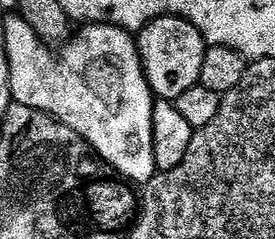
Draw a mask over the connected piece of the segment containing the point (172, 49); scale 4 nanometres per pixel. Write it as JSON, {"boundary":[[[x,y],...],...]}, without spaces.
{"boundary":[[[159,16],[141,28],[135,37],[136,53],[140,56],[140,64],[144,67],[144,76],[152,89],[153,97],[164,102],[174,102],[186,90],[197,87],[200,78],[200,68],[203,64],[202,41],[195,28],[178,16]]]}

